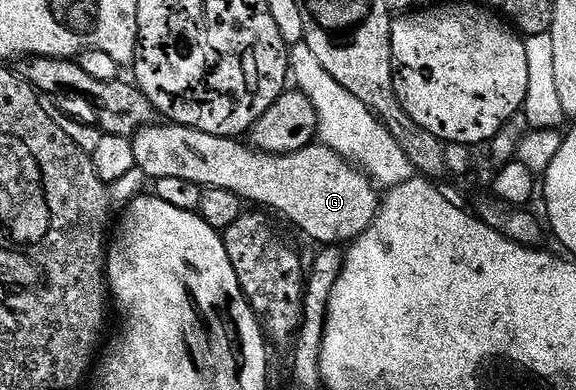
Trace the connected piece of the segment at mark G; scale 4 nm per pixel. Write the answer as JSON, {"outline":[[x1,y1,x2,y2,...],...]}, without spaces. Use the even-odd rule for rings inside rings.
{"outline":[[176,125,157,126,145,127,131,139,136,170,150,175,150,180,179,177,195,181,203,189,231,189,246,204,278,211,318,245,348,245,375,221,379,191,373,180,327,146,310,145,295,153,268,155,237,137,228,139]]}

